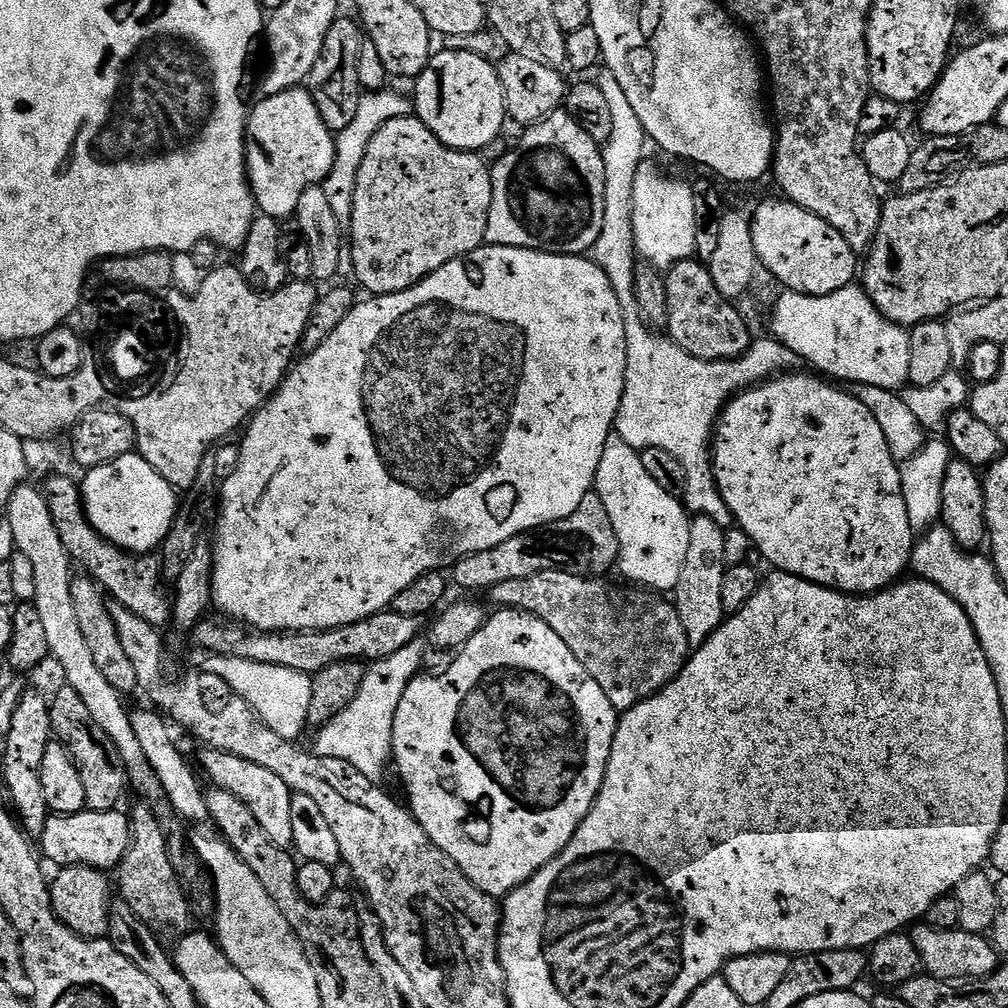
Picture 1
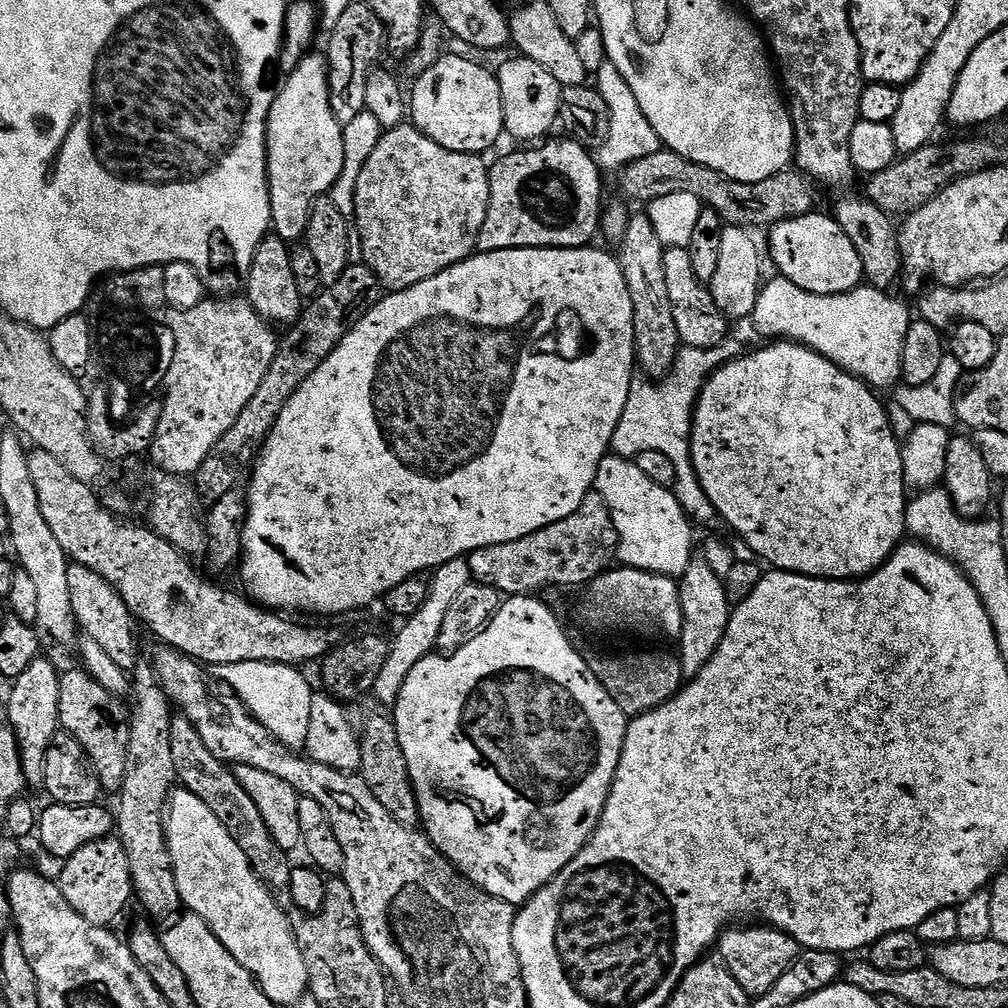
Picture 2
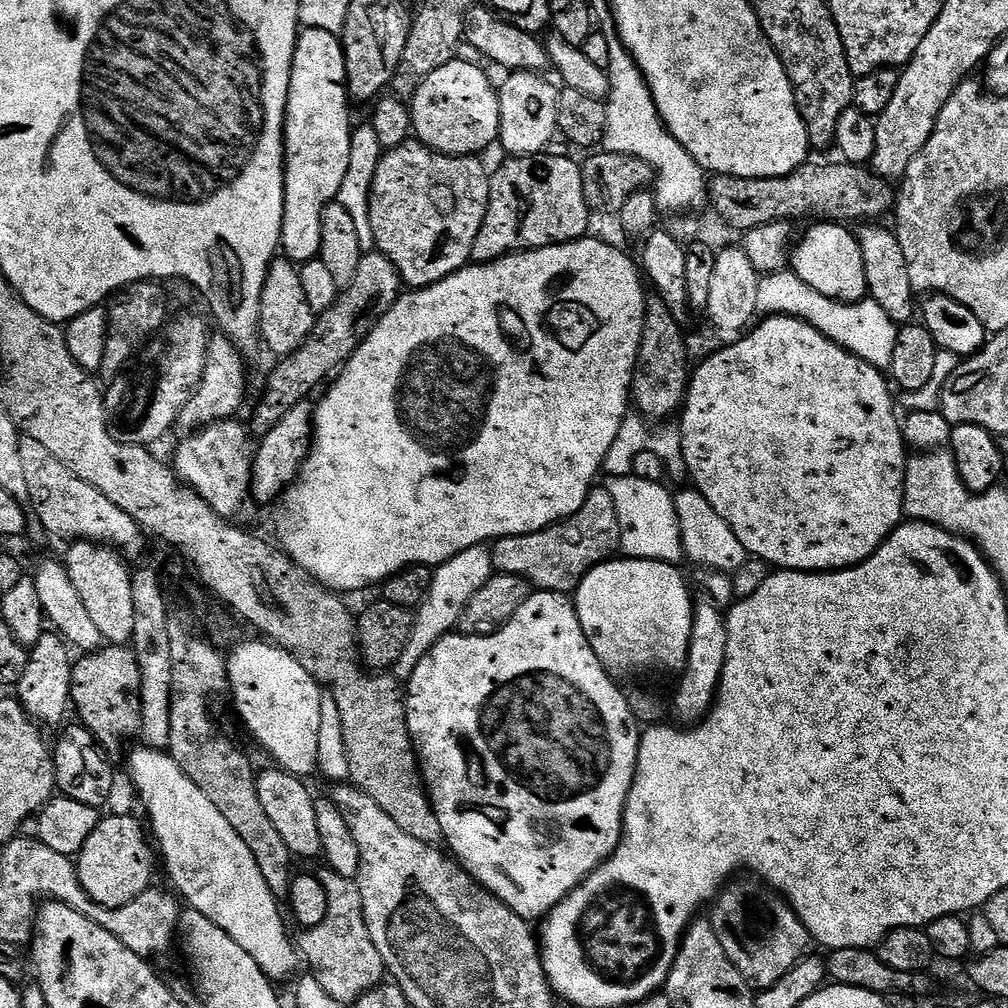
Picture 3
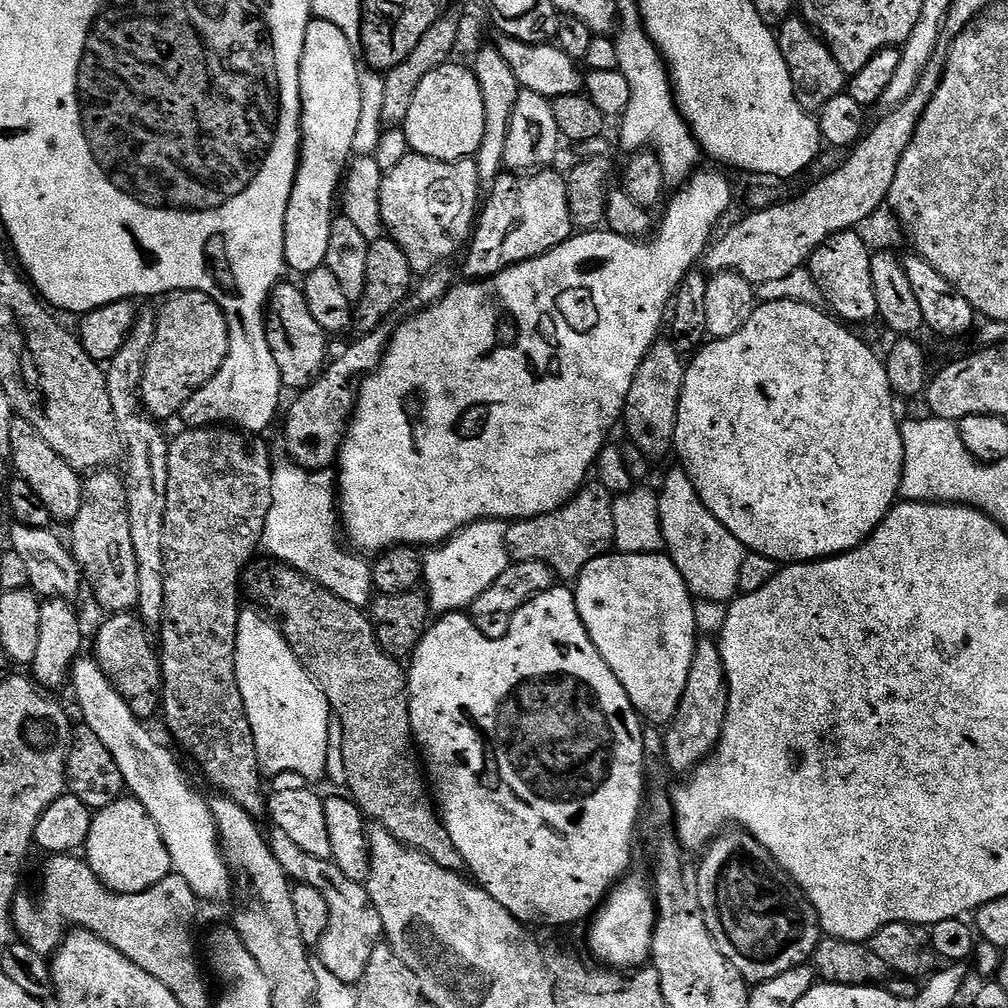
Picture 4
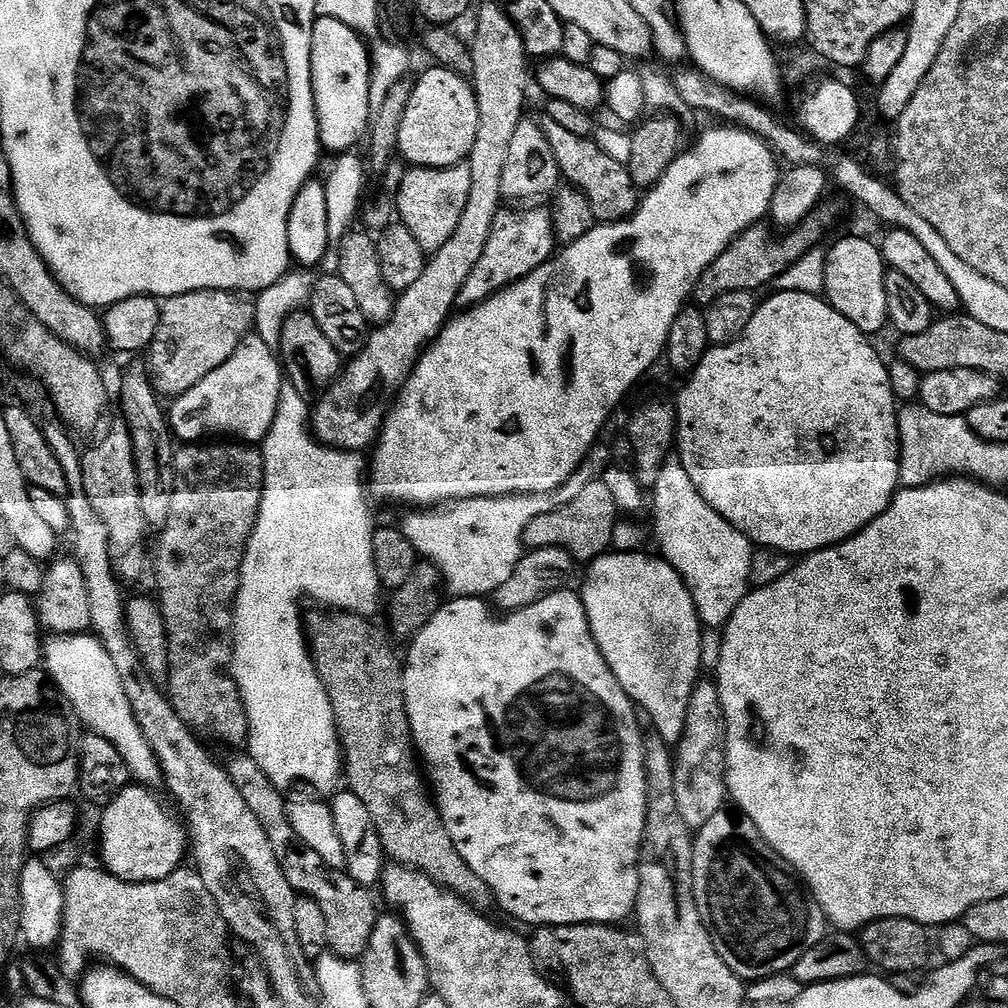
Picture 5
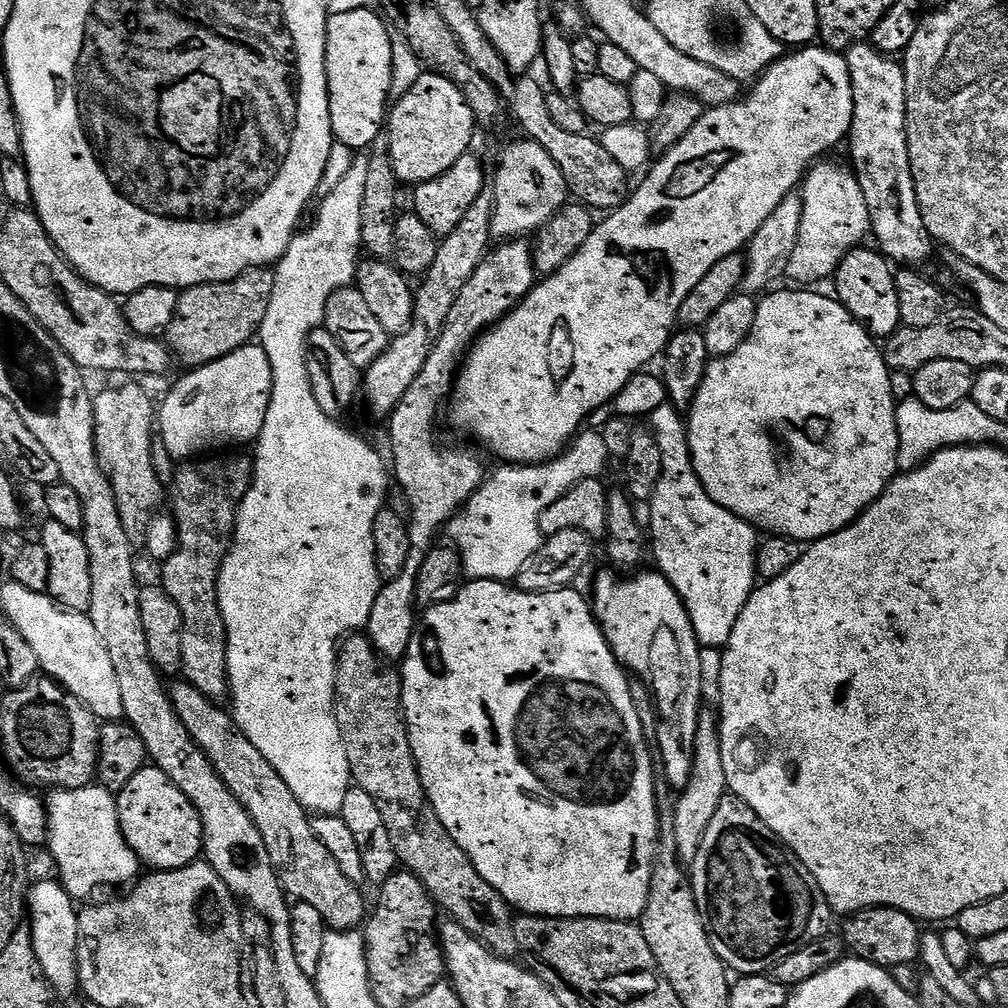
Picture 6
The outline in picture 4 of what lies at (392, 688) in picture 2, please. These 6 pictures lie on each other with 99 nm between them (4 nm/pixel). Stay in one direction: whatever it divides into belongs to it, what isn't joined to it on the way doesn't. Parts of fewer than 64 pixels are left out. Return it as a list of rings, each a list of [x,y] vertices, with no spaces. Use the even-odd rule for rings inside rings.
[[[479,520],[443,544],[427,549],[422,584],[433,613],[447,614],[467,609],[479,598],[482,590],[490,590],[490,586],[498,582],[510,563],[504,530],[505,525],[499,520]]]

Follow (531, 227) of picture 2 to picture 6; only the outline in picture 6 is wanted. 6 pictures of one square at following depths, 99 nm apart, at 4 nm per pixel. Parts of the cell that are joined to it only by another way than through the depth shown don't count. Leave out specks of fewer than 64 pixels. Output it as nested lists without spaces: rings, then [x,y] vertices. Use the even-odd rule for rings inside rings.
[[[513,238],[507,242],[501,243],[499,245],[501,248],[493,247],[491,251],[489,251],[488,255],[485,256],[484,261],[480,263],[478,266],[478,270],[474,270],[474,274],[470,278],[470,282],[466,282],[466,286],[462,286],[461,292],[458,294],[458,298],[454,302],[454,306],[450,310],[450,314],[446,318],[446,322],[442,326],[442,334],[438,338],[438,342],[434,342],[434,350],[430,350],[430,358],[426,358],[426,366],[422,366],[422,374],[418,374],[418,378],[414,378],[413,384],[410,386],[410,390],[406,390],[406,394],[402,398],[402,402],[398,402],[398,406],[396,407],[395,412],[392,413],[391,416],[387,417],[386,424],[388,424],[388,440],[392,443],[392,460],[390,456],[390,464],[394,469],[394,480],[400,483],[400,488],[404,491],[404,496],[408,499],[408,508],[412,511],[412,516],[410,515],[410,523],[408,526],[408,533],[410,534],[410,542],[412,545],[410,546],[410,558],[406,558],[406,566],[402,570],[402,574],[398,574],[398,578],[394,578],[393,580],[387,581],[381,587],[380,593],[378,594],[378,598],[374,598],[374,610],[370,610],[370,618],[368,619],[366,625],[366,635],[369,640],[371,640],[372,645],[376,647],[376,651],[380,653],[381,656],[384,657],[385,660],[389,662],[400,662],[403,661],[405,654],[408,652],[408,647],[410,646],[410,642],[414,638],[415,630],[418,628],[418,608],[416,603],[416,579],[418,578],[418,570],[422,570],[422,562],[426,558],[426,554],[429,552],[431,548],[437,543],[436,535],[441,535],[442,529],[447,525],[448,521],[452,519],[453,516],[456,515],[457,512],[460,511],[461,508],[464,507],[465,504],[468,503],[468,499],[480,489],[481,484],[484,483],[486,479],[486,471],[484,472],[484,464],[479,460],[478,457],[475,456],[472,452],[467,452],[464,448],[455,448],[452,444],[436,444],[436,415],[441,415],[442,405],[445,403],[446,397],[449,395],[450,389],[454,383],[454,377],[464,359],[468,354],[469,348],[472,347],[473,344],[476,343],[476,339],[479,338],[483,332],[488,331],[489,328],[492,327],[493,324],[497,324],[499,320],[502,319],[507,312],[511,312],[512,309],[516,308],[520,305],[523,300],[526,298],[526,294],[530,294],[530,290],[536,287],[538,283],[538,273],[536,271],[536,263],[532,260],[532,250],[533,245],[529,243],[527,239],[524,238]]]

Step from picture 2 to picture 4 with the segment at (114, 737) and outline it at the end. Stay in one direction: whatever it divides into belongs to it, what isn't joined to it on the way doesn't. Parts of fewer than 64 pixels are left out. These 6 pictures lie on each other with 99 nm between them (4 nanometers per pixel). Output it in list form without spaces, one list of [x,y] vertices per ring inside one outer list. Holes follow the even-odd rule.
[[[135,611],[130,612],[113,612],[107,617],[108,621],[101,626],[96,632],[96,653],[94,659],[96,665],[108,676],[118,694],[122,694],[122,698],[130,706],[132,713],[140,720],[151,721],[152,715],[157,715],[158,709],[162,704],[161,688],[164,682],[164,671],[160,669],[160,654],[157,645],[150,637],[150,630],[145,626],[139,615]]]

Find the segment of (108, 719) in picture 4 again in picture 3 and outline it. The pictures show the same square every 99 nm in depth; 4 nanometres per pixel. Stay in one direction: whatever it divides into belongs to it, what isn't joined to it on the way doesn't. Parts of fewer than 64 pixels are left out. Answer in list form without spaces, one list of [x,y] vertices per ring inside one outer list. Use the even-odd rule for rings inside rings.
[[[140,746],[129,758],[128,768],[132,771],[132,780],[136,783],[137,790],[140,791],[141,802],[148,804],[148,816],[152,819],[150,832],[158,845],[159,855],[160,852],[164,855],[164,864],[168,867],[169,878],[172,879],[171,887],[179,893],[187,907],[198,910],[198,914],[206,914],[206,918],[210,918],[214,926],[222,926],[222,930],[226,930],[226,934],[230,934],[230,938],[234,938],[234,942],[238,942],[238,946],[242,946],[242,950],[246,950],[246,954],[250,954],[250,958],[258,962],[269,980],[279,982],[286,979],[296,968],[298,948],[294,940],[288,937],[281,901],[270,890],[266,878],[262,878],[262,870],[258,870],[258,862],[254,862],[254,854],[250,854],[246,842],[238,838],[234,826],[230,826],[230,822],[222,818],[218,806],[214,806],[214,802],[210,802],[210,798],[206,798],[206,794],[202,794],[202,790],[198,790],[198,786],[194,786],[190,778],[186,778],[186,774],[167,751]]]

